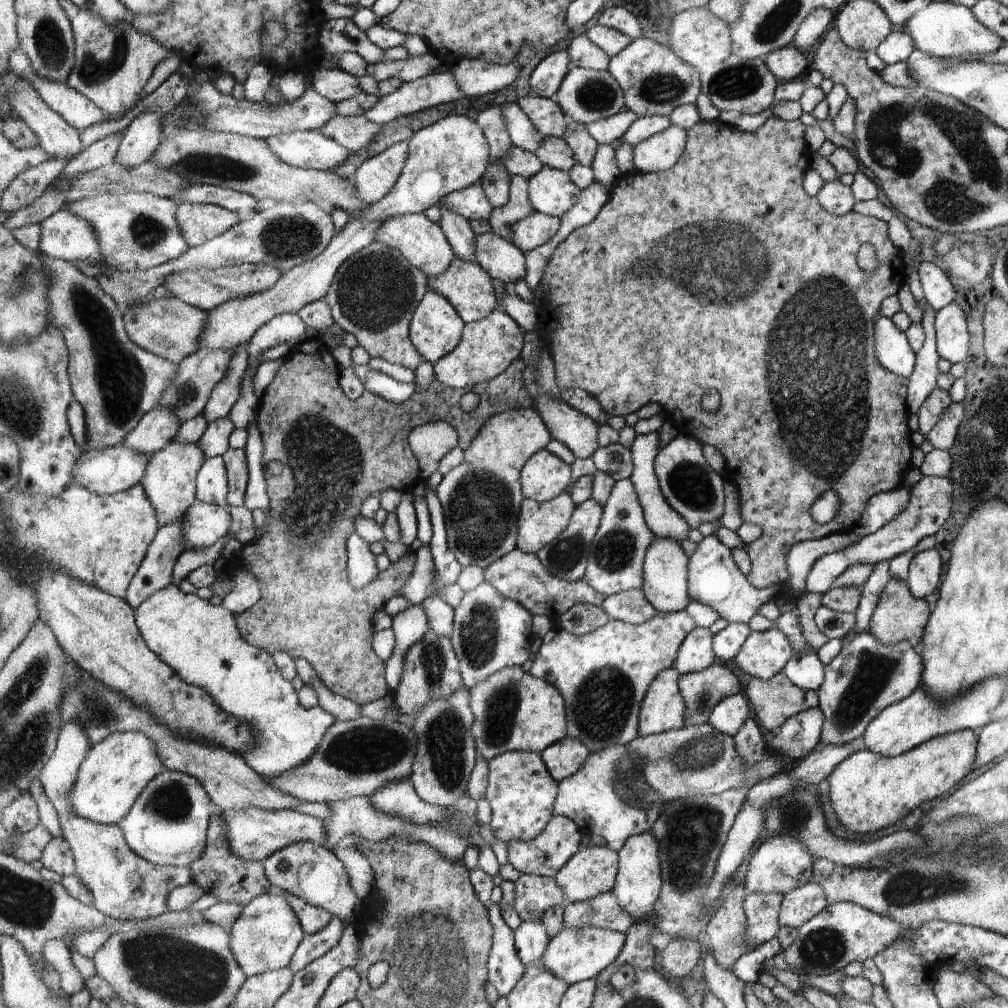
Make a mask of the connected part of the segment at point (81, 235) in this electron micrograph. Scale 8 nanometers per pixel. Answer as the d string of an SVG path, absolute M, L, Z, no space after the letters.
M68 207L61 208L59 212L47 218L47 220L40 222L40 224L42 233L41 242L39 242L39 251L47 254L49 258L70 263L93 261L93 264L99 264L101 270L103 270L99 276L119 272L117 268L111 268L107 264L107 258L103 258L103 250L99 246L99 234L95 234L95 226L91 226L91 222L79 218L73 210L69 210Z

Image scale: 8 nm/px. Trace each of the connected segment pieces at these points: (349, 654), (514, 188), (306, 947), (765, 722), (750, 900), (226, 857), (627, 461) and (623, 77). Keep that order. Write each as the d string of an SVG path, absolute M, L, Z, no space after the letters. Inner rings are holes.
M312 339L305 341L298 348L293 348L285 364L283 364L281 370L277 372L275 380L273 380L269 388L265 390L265 394L260 399L260 408L257 413L257 426L259 426L259 430L261 430L261 438L263 438L264 442L263 462L265 466L267 466L269 462L278 462L283 466L281 474L273 475L268 469L266 469L265 473L268 493L271 499L271 509L269 510L271 522L266 526L263 536L244 545L240 558L237 558L236 561L233 562L233 569L234 567L242 567L245 568L245 570L249 570L249 572L257 578L257 582L259 582L259 586L261 586L261 600L255 606L247 610L247 612L235 614L235 620L237 620L237 624L239 624L237 628L241 630L241 634L247 642L251 643L253 646L259 647L261 650L266 650L269 654L286 652L296 660L308 661L311 666L315 668L315 672L319 674L319 678L321 678L329 690L332 690L335 694L347 697L361 706L385 698L387 694L392 693L393 690L389 686L386 678L386 661L384 661L374 649L374 636L376 632L373 632L373 616L375 616L379 610L384 610L391 598L401 597L403 588L405 588L407 582L411 582L411 578L413 578L417 560L416 554L413 550L408 548L407 552L399 561L391 563L391 568L388 568L385 572L380 572L379 576L377 576L369 586L357 590L357 588L351 586L349 570L347 570L349 562L347 541L350 540L353 534L357 533L358 527L355 526L355 522L357 522L359 516L362 515L363 502L365 502L367 498L383 494L384 490L412 491L415 488L415 484L422 478L422 468L419 466L418 458L410 445L410 434L413 433L418 426L423 426L424 424L435 421L447 421L451 423L457 428L457 432L463 436L463 444L461 447L466 451L467 448L471 446L471 442L479 436L481 428L487 424L489 418L493 418L493 416L513 409L534 408L534 397L531 396L529 388L525 386L523 370L525 370L525 362L521 357L513 362L510 368L501 376L495 376L493 380L472 384L465 388L449 388L449 386L445 386L445 384L436 378L433 380L433 384L431 384L429 390L427 390L427 388L425 388L425 390L423 390L423 388L416 388L415 394L413 394L407 402L403 402L403 404L397 404L386 398L381 398L381 396L369 390L365 391L365 394L363 394L361 398L351 400L351 398L343 392L342 386L340 385L341 370L339 366L337 366L337 360L333 358L331 349L322 340ZM467 392L473 392L480 398L479 405L469 413L466 413L465 410L461 408L461 398L463 398Z
M515 175L511 177L510 202L494 210L490 218L491 226L501 238L513 242L514 225L518 225L534 212L534 204L530 198L530 179Z
M338 916L329 920L327 928L317 934L306 934L301 945L295 952L294 960L291 961L291 970L295 973L306 969L314 960L325 956L327 952L339 946L343 938L346 924Z
M782 672L767 680L759 680L759 678L752 677L745 686L747 687L743 694L746 694L746 697L750 699L751 706L754 707L755 712L753 716L757 717L758 724L763 726L765 730L779 728L787 718L791 718L791 716L795 716L795 714L807 708L804 690L791 684Z
M751 892L745 896L742 909L746 915L747 942L759 946L776 936L778 910L782 895L771 892Z
M215 806L208 829L206 853L197 862L193 862L190 869L194 882L199 884L206 893L215 894L220 902L239 902L241 906L246 907L254 898L275 890L270 879L267 878L263 861L239 858L231 850L231 830L227 830L227 814Z
M620 442L608 447L597 447L591 457L599 472L611 474L616 481L630 479L633 476L633 453Z
M641 37L634 40L623 52L610 59L610 73L622 86L626 94L626 106L628 110L636 112L640 117L646 116L670 116L680 106L695 104L699 92L699 80L697 70L691 64L687 64L671 47L663 46L649 38Z

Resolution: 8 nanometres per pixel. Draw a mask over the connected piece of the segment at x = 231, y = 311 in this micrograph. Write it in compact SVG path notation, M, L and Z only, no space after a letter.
M465 115L448 116L416 132L408 144L410 157L407 158L406 168L387 198L367 206L363 214L353 216L345 230L333 237L327 250L317 258L282 273L282 277L271 290L253 294L249 298L235 298L208 312L207 330L203 334L201 349L232 350L248 344L254 334L276 316L298 313L308 304L325 299L343 262L351 258L353 253L375 242L375 234L378 234L383 222L393 216L425 212L438 206L449 194L480 183L491 162L490 142L485 131L475 119Z

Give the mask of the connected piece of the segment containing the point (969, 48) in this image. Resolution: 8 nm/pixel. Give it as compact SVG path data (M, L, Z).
M929 1L929 4L923 10L917 10L915 14L911 14L911 18L907 22L903 22L903 26L897 26L894 29L905 30L911 36L913 50L929 54L929 56L937 56L937 58L942 56L949 58L961 56L961 54L983 56L983 54L995 52L1003 42L995 32L983 28L975 20L975 16L971 14L969 8L955 6L950 2L936 3Z

